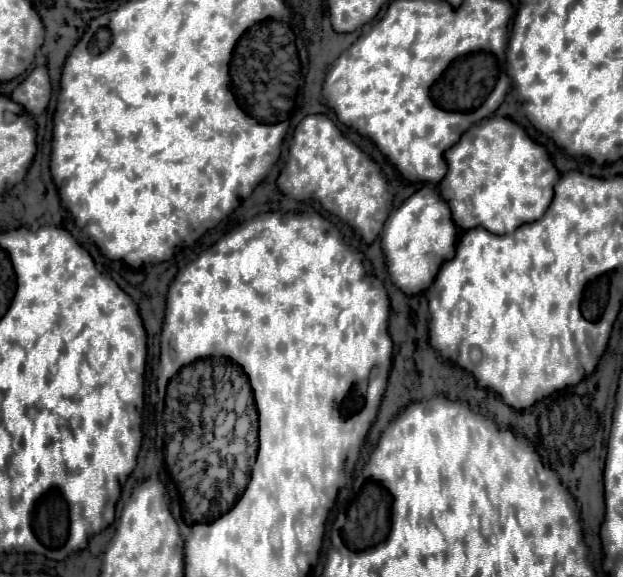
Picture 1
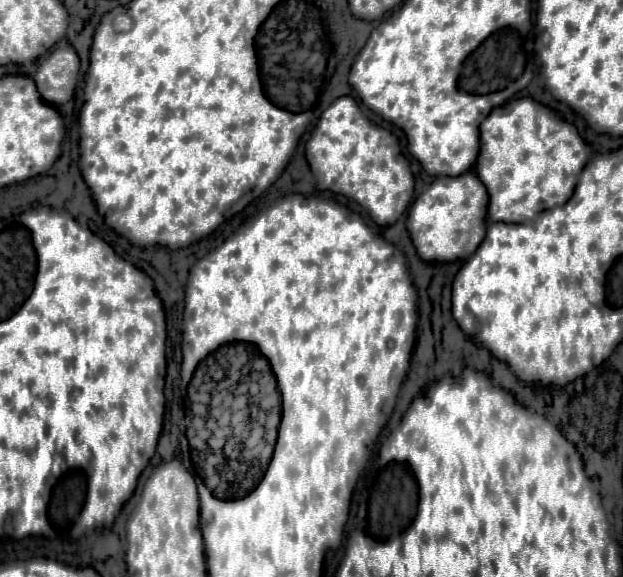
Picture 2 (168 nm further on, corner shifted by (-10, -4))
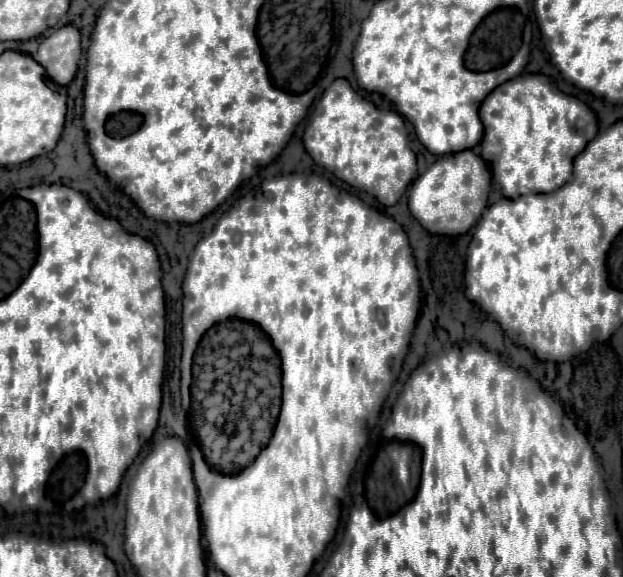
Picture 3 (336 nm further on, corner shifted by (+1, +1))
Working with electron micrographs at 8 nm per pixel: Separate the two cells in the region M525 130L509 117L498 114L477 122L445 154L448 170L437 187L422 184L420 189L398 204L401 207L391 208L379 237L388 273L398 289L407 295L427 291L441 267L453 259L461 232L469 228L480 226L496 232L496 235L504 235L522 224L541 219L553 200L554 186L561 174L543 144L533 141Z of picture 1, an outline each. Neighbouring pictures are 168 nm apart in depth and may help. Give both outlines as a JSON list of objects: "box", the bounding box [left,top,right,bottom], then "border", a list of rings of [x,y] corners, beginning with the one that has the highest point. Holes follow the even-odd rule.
[{"box":[437,114,561,235],"border":[[[492,114],[465,131],[456,146],[445,154],[448,170],[437,188],[449,204],[455,224],[461,232],[480,226],[496,232],[496,235],[504,235],[522,224],[541,219],[547,211],[561,174],[543,144],[533,141],[525,130],[509,117]]]},{"box":[379,184,461,295],"border":[[[422,184],[420,189],[417,189],[408,199],[398,205],[401,205],[401,207],[397,207],[397,209],[393,207],[390,210],[382,234],[379,236],[380,243],[385,254],[384,257],[386,257],[388,273],[394,285],[407,295],[419,294],[419,292],[428,290],[428,287],[434,283],[434,279],[439,274],[441,267],[453,259],[461,231],[455,224],[449,204],[437,187]]]}]

